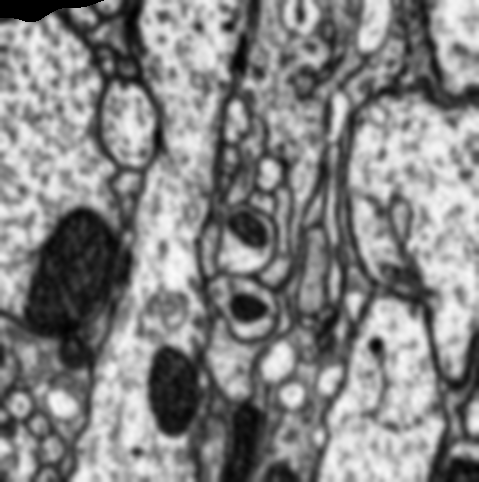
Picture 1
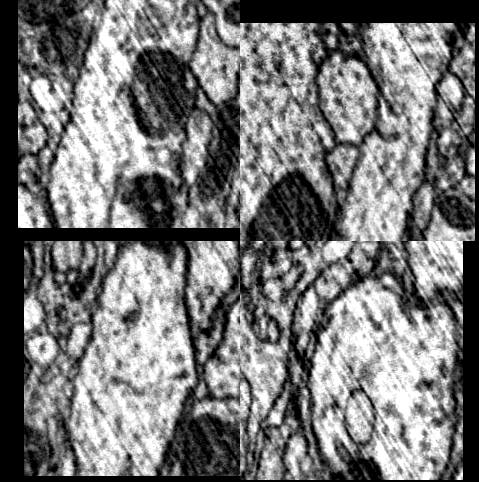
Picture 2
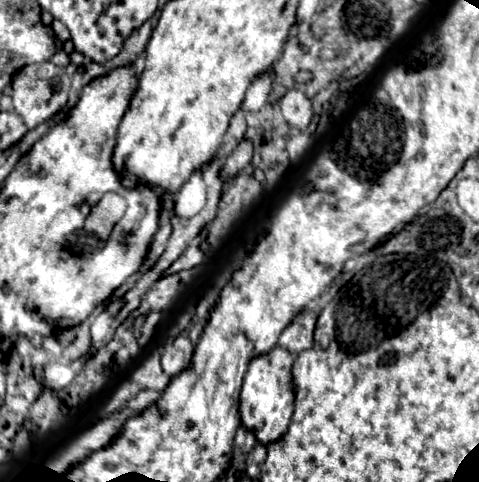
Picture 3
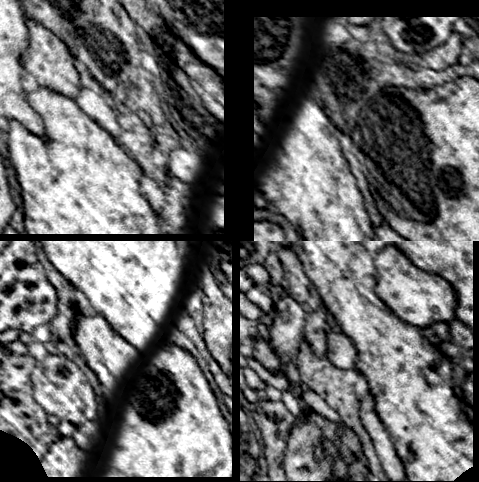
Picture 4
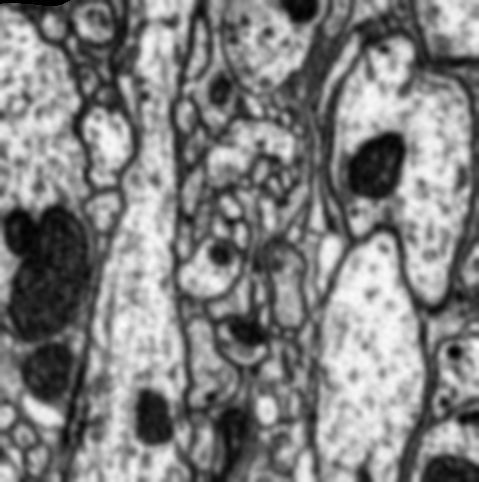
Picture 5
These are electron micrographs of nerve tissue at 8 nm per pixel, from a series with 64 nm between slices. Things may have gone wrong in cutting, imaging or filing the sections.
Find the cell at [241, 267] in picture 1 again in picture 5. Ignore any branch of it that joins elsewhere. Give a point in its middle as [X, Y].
[217, 265]

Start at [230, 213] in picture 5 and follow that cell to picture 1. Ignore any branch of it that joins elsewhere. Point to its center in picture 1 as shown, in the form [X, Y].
[272, 173]

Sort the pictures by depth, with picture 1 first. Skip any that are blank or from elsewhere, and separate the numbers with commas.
1, 2, 3, 4, 5

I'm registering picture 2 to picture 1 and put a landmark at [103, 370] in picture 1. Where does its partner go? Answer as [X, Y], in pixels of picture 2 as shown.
[89, 64]

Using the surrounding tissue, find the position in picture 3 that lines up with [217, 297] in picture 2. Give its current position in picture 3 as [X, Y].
[112, 69]

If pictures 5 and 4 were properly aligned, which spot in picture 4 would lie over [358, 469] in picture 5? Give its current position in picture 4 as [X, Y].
[58, 149]

